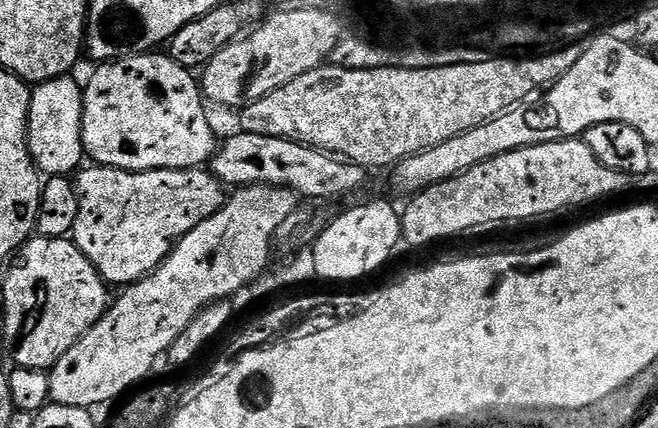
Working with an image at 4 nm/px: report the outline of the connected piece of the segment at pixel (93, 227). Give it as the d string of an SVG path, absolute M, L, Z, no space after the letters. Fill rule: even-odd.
M85 167L74 180L76 191L80 193L80 205L78 222L74 222L71 239L82 250L82 254L86 254L86 258L109 286L135 284L151 275L176 247L176 241L190 234L190 230L194 230L200 222L222 208L226 199L225 185L203 167L159 168L153 172L91 167Z

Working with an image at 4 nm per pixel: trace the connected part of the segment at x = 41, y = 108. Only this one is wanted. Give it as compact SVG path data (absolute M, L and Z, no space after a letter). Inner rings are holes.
M71 75L59 76L32 88L28 111L28 149L32 161L48 178L71 177L85 163L83 160L86 160L82 136L84 90L81 81L72 79Z

